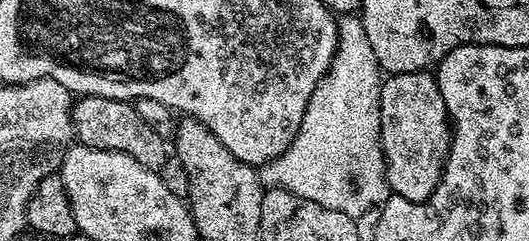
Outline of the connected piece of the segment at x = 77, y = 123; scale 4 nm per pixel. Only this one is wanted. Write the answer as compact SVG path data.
M83 96L73 101L72 111L77 143L87 148L123 152L140 162L142 168L157 170L164 166L168 155L167 141L156 134L156 130L152 130L152 126L144 122L140 114L136 114L133 103L103 96Z

